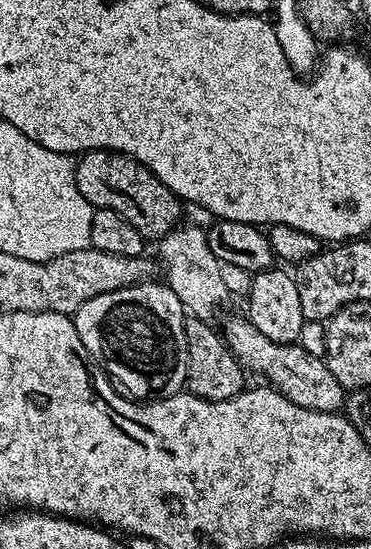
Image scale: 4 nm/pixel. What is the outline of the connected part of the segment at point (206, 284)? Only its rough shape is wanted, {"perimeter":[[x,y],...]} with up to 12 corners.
{"perimeter":[[179,223],[161,237],[165,283],[206,318],[228,300],[206,228]]}

